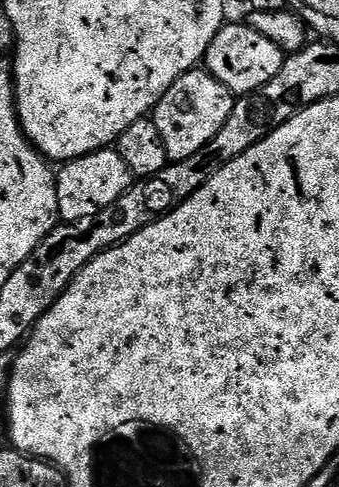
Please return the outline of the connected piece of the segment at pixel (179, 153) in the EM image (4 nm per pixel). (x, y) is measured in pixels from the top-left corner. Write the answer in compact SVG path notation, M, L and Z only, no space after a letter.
M194 69L163 93L163 97L151 112L151 118L159 129L159 137L163 137L163 145L167 149L167 157L170 161L178 163L191 153L199 153L223 129L227 117L231 117L235 96L214 75L210 75L204 69Z

